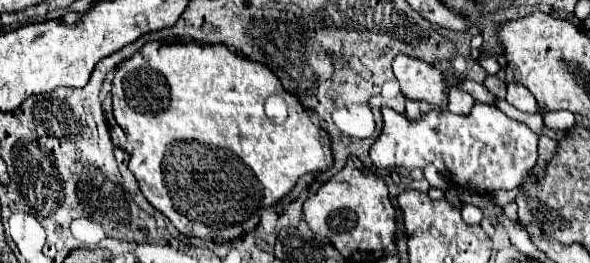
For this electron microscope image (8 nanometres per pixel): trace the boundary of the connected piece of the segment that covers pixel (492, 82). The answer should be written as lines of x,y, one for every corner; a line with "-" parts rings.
487,75
487,79
485,79
485,87
487,87
495,97
505,99
505,89
507,89
507,85
505,85
505,81
499,79
497,75

